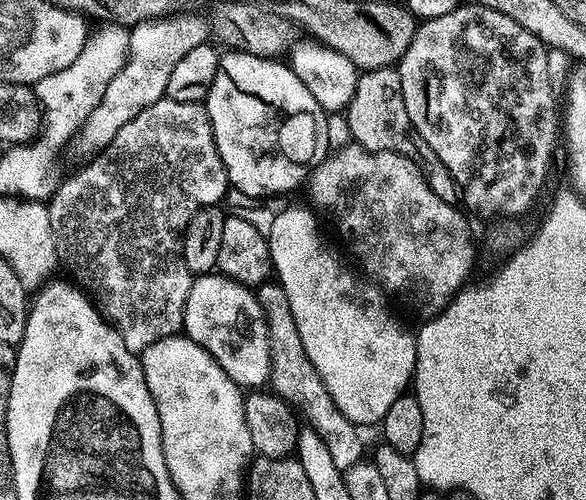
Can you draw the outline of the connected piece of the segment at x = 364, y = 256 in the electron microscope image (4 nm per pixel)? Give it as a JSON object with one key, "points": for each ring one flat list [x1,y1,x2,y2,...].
{"points":[[353,142,347,144,344,148,335,149,331,154,325,156,320,165,313,168,312,175,306,181,307,188,309,198,336,223,336,228,340,231,345,246,356,255,357,262,364,267,365,274,363,273,363,275,375,281,389,297,397,296,414,315,420,316,419,318,437,316,454,299,457,292,469,283,468,275,471,274,472,263,476,260,476,248,472,245,472,232,468,229,469,217,456,204,442,202,442,198,438,198,438,194,434,194,434,190,430,190,419,164,416,164,410,158,406,158,397,152,371,152]]}

